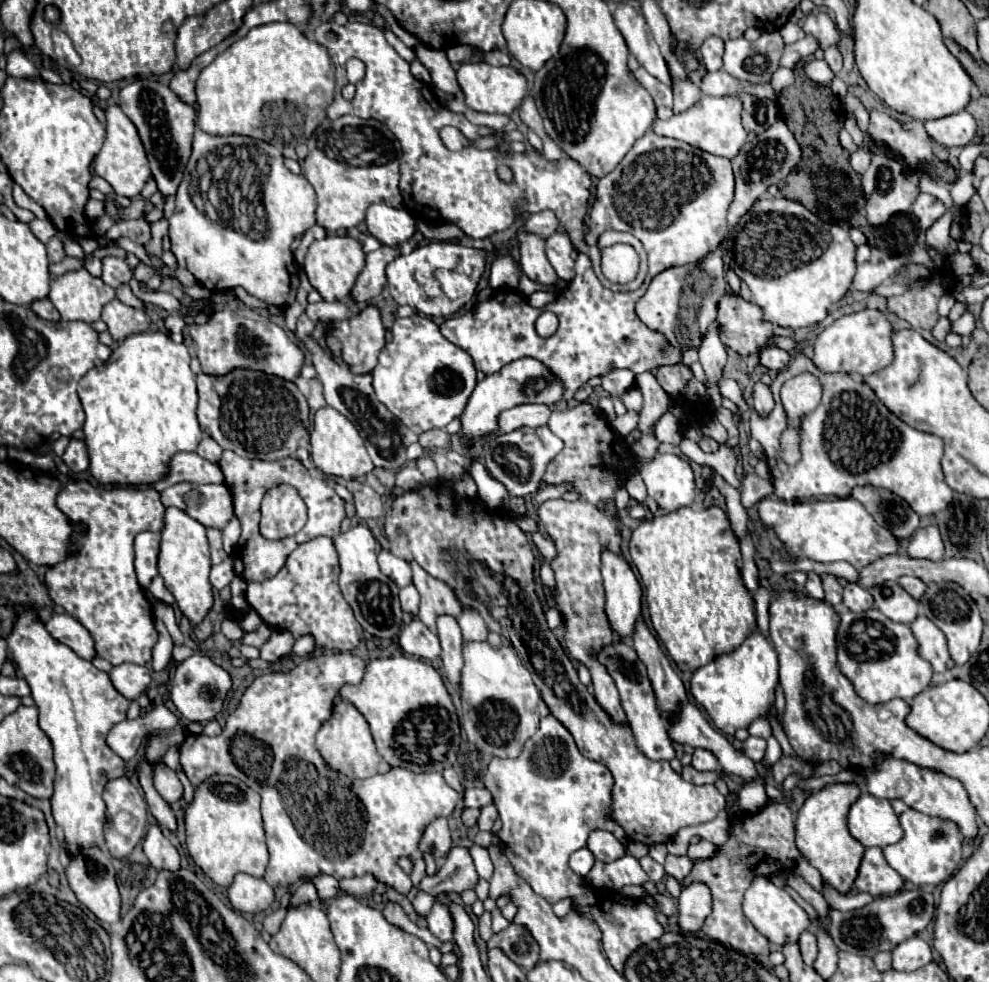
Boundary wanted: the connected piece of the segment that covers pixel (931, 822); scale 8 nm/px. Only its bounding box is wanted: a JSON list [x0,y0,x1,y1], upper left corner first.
[883,809,961,887]

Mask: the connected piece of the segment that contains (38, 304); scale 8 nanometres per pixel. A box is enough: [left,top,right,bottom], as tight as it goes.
[31,297,59,321]

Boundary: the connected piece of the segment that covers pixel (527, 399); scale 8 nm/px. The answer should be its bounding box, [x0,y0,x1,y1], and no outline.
[461,357,563,441]

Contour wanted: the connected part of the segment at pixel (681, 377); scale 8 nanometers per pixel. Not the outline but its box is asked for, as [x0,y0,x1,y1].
[657,363,693,397]

